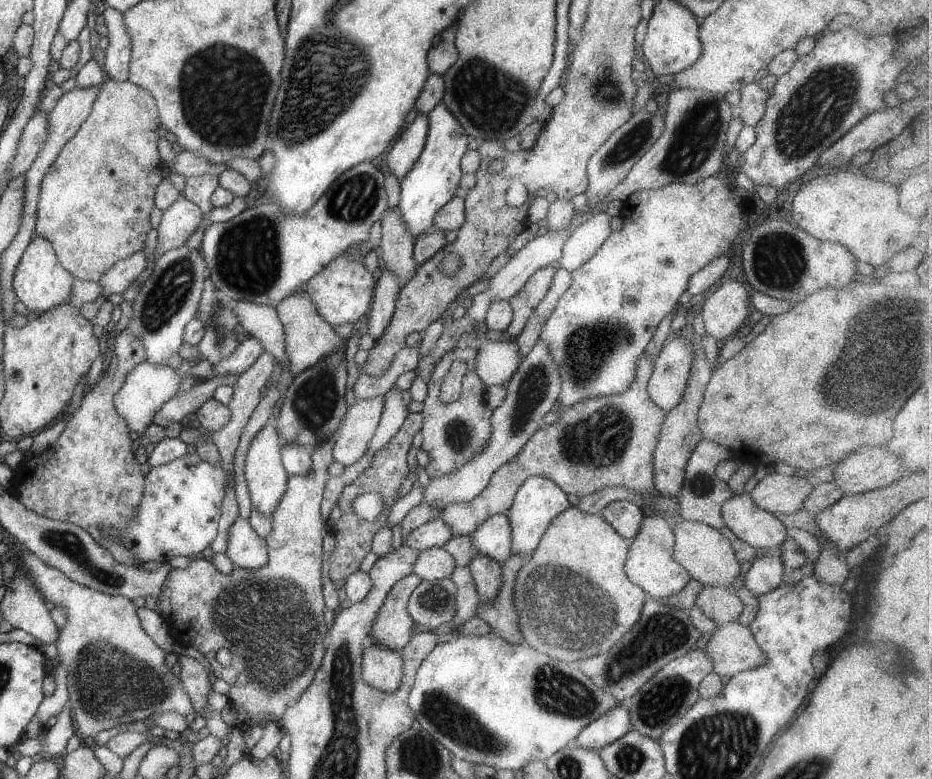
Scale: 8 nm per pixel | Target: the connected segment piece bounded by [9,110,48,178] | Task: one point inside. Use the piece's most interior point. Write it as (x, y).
(32, 137)

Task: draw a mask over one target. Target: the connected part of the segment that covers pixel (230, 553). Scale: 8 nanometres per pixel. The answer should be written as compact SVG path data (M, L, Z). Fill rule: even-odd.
M237 517L229 526L224 553L233 566L256 569L267 562L267 543L256 530L251 528L248 519Z

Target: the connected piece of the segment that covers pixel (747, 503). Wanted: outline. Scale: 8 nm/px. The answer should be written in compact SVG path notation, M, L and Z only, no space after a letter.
M735 493L722 504L720 513L724 526L758 553L781 544L787 536L781 521L757 507L749 493Z

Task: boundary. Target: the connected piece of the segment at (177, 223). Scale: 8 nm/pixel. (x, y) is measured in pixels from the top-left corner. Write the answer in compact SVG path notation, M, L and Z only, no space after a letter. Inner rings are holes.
M183 196L178 197L167 210L162 211L156 229L155 256L161 256L167 250L183 245L201 224L201 216L201 209L196 204Z

